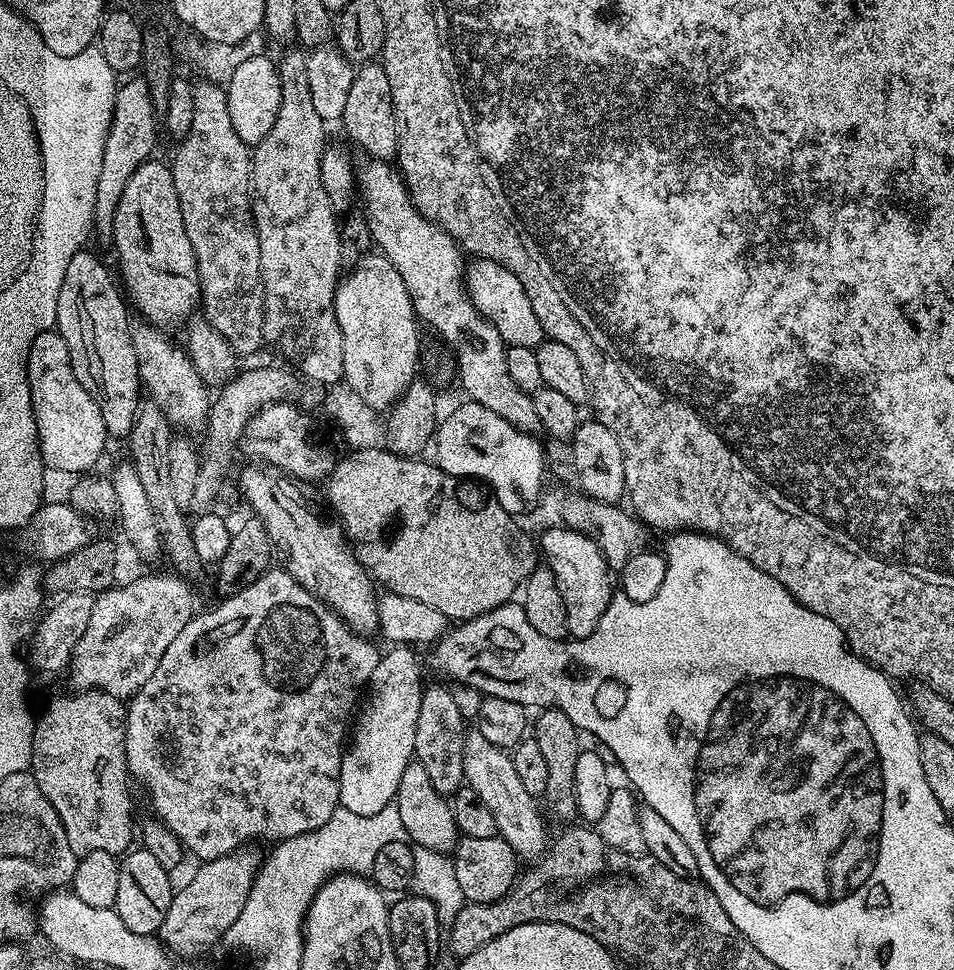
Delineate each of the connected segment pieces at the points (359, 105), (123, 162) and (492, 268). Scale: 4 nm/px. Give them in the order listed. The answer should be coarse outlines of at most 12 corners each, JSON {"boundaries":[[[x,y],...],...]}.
{"boundaries":[[[383,63],[355,69],[342,117],[369,157],[398,152]],[[144,78],[116,89],[95,219],[111,225],[126,182],[153,159],[158,109]],[[491,258],[466,268],[468,296],[508,348],[546,339],[530,298]]]}

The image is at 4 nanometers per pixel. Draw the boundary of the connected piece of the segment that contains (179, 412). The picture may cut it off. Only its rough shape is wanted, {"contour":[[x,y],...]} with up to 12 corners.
{"contour":[[157,325],[133,327],[141,385],[177,429],[203,429],[209,385]]}

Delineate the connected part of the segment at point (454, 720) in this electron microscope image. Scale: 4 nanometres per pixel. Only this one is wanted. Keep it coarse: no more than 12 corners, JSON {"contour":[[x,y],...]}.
{"contour":[[442,686],[421,691],[414,756],[445,796],[464,779],[467,729]]}

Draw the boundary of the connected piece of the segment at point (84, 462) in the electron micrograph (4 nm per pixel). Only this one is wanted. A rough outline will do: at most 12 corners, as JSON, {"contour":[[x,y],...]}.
{"contour":[[60,332],[28,355],[38,452],[75,474],[104,452],[102,414]]}

